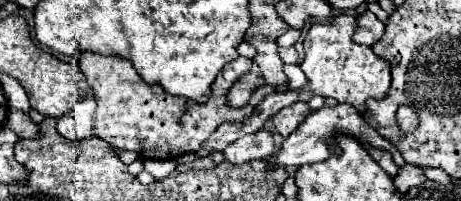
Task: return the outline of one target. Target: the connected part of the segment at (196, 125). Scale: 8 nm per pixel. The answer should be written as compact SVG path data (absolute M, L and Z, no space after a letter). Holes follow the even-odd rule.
M82 53L80 67L86 75L88 85L96 95L96 113L94 113L94 137L110 143L116 149L134 151L144 159L174 159L190 151L200 151L204 141L222 125L222 123L244 123L252 117L256 105L264 101L266 95L274 93L276 89L266 85L256 89L256 95L248 101L242 109L232 109L226 105L228 89L238 81L240 75L248 73L252 61L246 57L238 57L236 61L228 63L220 77L214 81L212 97L204 105L196 105L194 101L184 101L184 97L172 97L170 93L162 91L160 85L148 85L142 81L140 75L128 65L126 59L116 55L98 55L98 53ZM206 105L210 107L206 111ZM212 113L212 115L208 115Z

